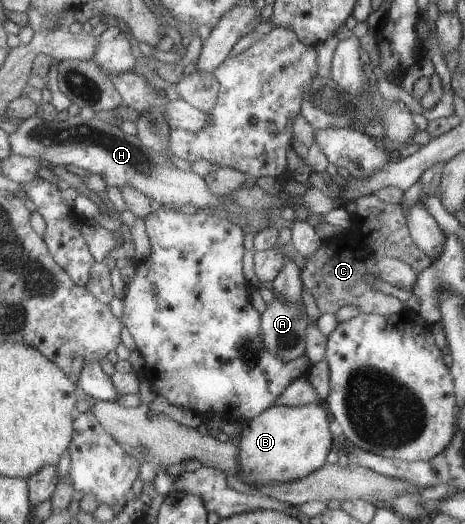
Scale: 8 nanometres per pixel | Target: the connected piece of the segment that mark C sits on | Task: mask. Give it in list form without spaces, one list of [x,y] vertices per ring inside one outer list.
[[[374,194],[357,197],[354,201],[355,211],[350,218],[350,229],[341,229],[332,236],[321,239],[317,248],[307,256],[307,292],[311,294],[320,312],[334,314],[341,306],[351,305],[359,308],[359,313],[366,315],[389,316],[403,310],[403,305],[391,295],[386,295],[381,291],[374,290],[371,284],[365,281],[368,273],[364,262],[372,258],[374,261],[383,257],[391,257],[407,263],[416,272],[427,268],[432,260],[418,247],[410,237],[402,208],[399,204],[387,204],[381,202]]]

